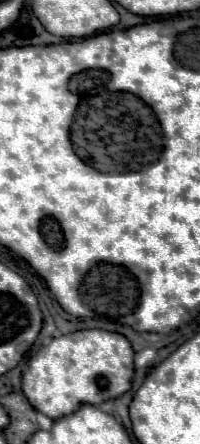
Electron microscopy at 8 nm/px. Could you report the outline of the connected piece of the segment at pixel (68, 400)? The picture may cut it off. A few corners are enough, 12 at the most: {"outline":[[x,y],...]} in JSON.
{"outline":[[83,329],[31,357],[23,393],[51,419],[127,393],[129,339]]}

